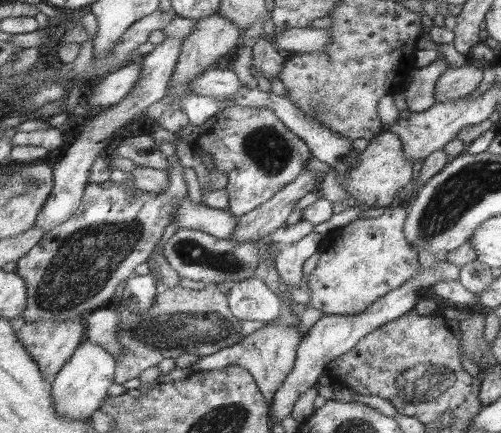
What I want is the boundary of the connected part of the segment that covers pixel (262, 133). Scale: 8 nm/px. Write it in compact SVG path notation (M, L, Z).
M231 106L218 112L216 116L209 118L201 126L189 124L187 128L181 129L176 133L177 137L183 138L189 146L196 152L208 152L213 160L213 168L218 168L221 172L226 172L227 186L225 191L229 195L229 213L235 218L252 213L253 210L259 209L268 201L276 196L277 192L288 186L290 182L300 176L305 161L309 154L312 153L308 143L295 134L289 127L277 118L267 108L253 108L253 106Z

